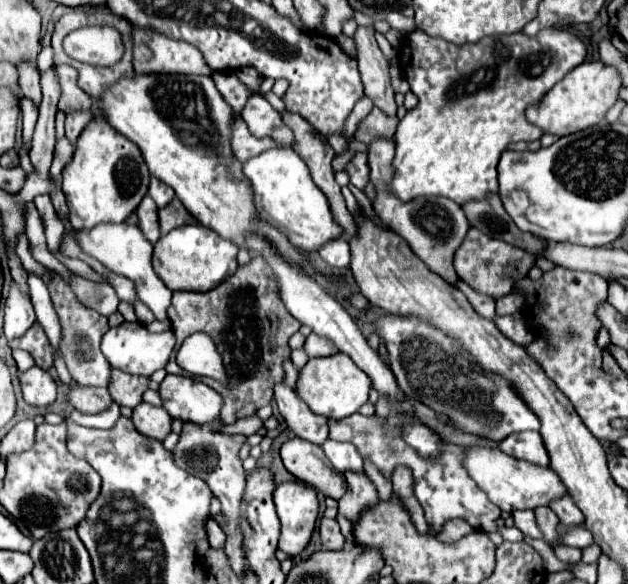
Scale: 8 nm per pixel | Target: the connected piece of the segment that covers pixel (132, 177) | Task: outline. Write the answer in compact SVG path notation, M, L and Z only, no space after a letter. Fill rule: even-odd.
M93 119L81 133L73 161L63 169L63 193L69 205L69 223L91 229L97 223L123 223L147 195L149 171L135 143L115 133L105 121Z

